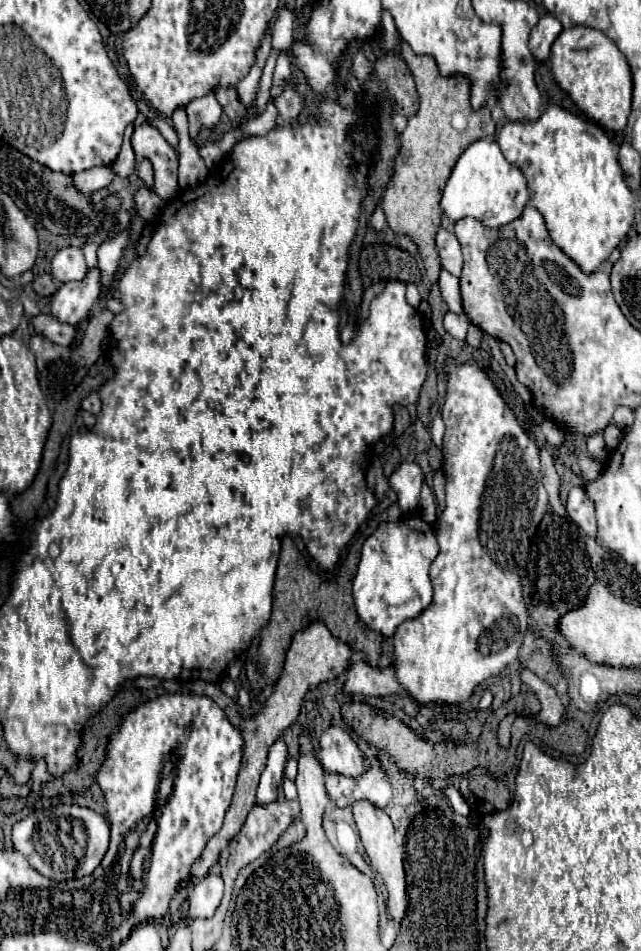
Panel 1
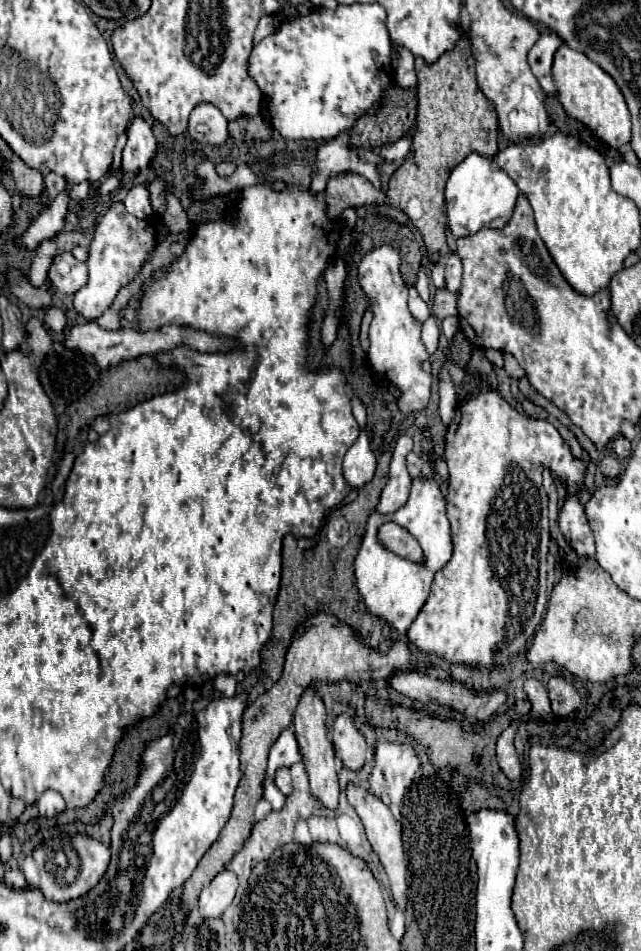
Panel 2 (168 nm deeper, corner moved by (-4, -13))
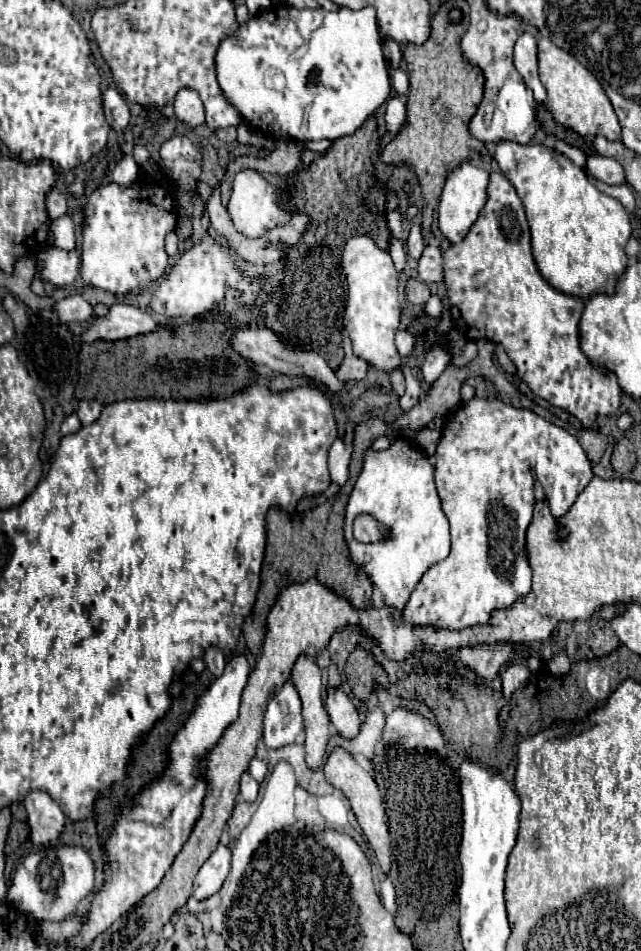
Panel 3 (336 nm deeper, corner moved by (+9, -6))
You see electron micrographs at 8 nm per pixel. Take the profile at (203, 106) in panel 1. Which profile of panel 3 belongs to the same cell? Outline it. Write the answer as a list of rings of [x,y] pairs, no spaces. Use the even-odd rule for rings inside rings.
[[[192,89],[178,91],[176,101],[174,101],[174,113],[182,123],[192,125],[192,127],[198,127],[198,125],[206,123],[204,103],[202,103],[200,95]]]

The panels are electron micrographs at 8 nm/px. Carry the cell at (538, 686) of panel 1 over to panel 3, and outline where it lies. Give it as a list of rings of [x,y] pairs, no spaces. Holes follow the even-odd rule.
[[[510,665],[504,673],[502,673],[502,693],[506,697],[506,701],[512,699],[512,693],[526,685],[530,681],[530,669],[528,667],[522,667],[522,665]]]

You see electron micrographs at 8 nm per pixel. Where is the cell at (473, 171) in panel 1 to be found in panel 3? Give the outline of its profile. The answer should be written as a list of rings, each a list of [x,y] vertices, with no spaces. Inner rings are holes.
[[[460,163],[448,177],[446,177],[446,185],[442,189],[440,195],[440,207],[438,207],[438,225],[440,231],[444,233],[444,237],[450,243],[460,243],[468,229],[474,225],[478,213],[482,211],[482,207],[486,205],[486,187],[490,183],[490,173],[486,169],[480,169],[472,163]]]

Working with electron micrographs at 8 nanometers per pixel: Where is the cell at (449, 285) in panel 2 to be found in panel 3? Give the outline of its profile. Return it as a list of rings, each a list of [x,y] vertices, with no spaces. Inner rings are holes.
[[[426,247],[418,261],[418,275],[424,283],[440,283],[442,281],[442,253],[438,247]]]

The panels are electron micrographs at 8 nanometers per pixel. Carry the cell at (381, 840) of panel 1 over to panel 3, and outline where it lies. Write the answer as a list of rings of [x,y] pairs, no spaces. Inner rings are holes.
[[[340,747],[334,749],[334,751],[328,755],[328,759],[326,759],[326,763],[324,763],[324,775],[326,775],[326,781],[328,781],[330,785],[334,785],[336,789],[340,789],[340,791],[346,795],[346,799],[350,801],[350,807],[352,807],[352,811],[354,811],[354,815],[356,815],[356,819],[358,819],[358,823],[360,823],[360,827],[362,827],[362,831],[364,831],[366,841],[368,841],[370,847],[374,849],[374,855],[376,855],[376,859],[378,859],[382,871],[388,875],[388,873],[390,873],[390,865],[392,865],[392,845],[388,818],[386,811],[384,811],[382,795],[380,795],[380,791],[378,791],[376,781],[356,763],[356,759],[354,759],[350,753],[346,753],[346,751],[340,749]]]

